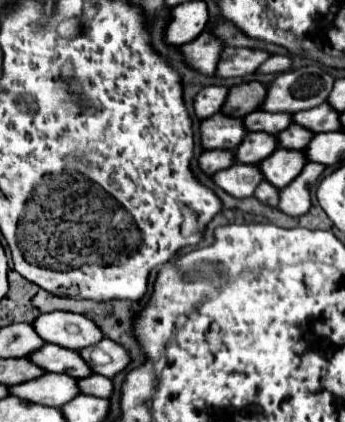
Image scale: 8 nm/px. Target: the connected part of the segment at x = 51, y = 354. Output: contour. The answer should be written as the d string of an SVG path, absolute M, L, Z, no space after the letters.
M44 343L40 349L32 351L32 355L28 355L28 359L48 373L66 373L74 379L92 375L92 371L88 371L88 365L84 363L84 359L80 359L80 355L76 351L64 349L60 345Z

